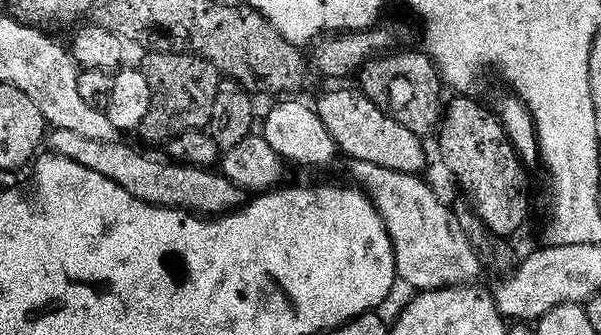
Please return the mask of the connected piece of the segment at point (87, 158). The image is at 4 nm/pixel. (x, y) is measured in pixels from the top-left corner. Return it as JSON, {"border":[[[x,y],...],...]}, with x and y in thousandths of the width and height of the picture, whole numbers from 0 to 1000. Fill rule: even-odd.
{"border":[[[90,388],[80,412],[80,436],[85,436],[82,445],[88,457],[126,490],[140,490],[140,501],[186,537],[186,549],[206,561],[206,573],[250,615],[308,627],[311,639],[353,654],[368,651],[371,639],[388,639],[404,612],[404,567],[381,543],[366,513],[349,501],[298,490],[288,478],[261,484],[260,475],[205,430],[206,424],[200,418],[195,424],[145,418],[141,406],[111,388]]]}

